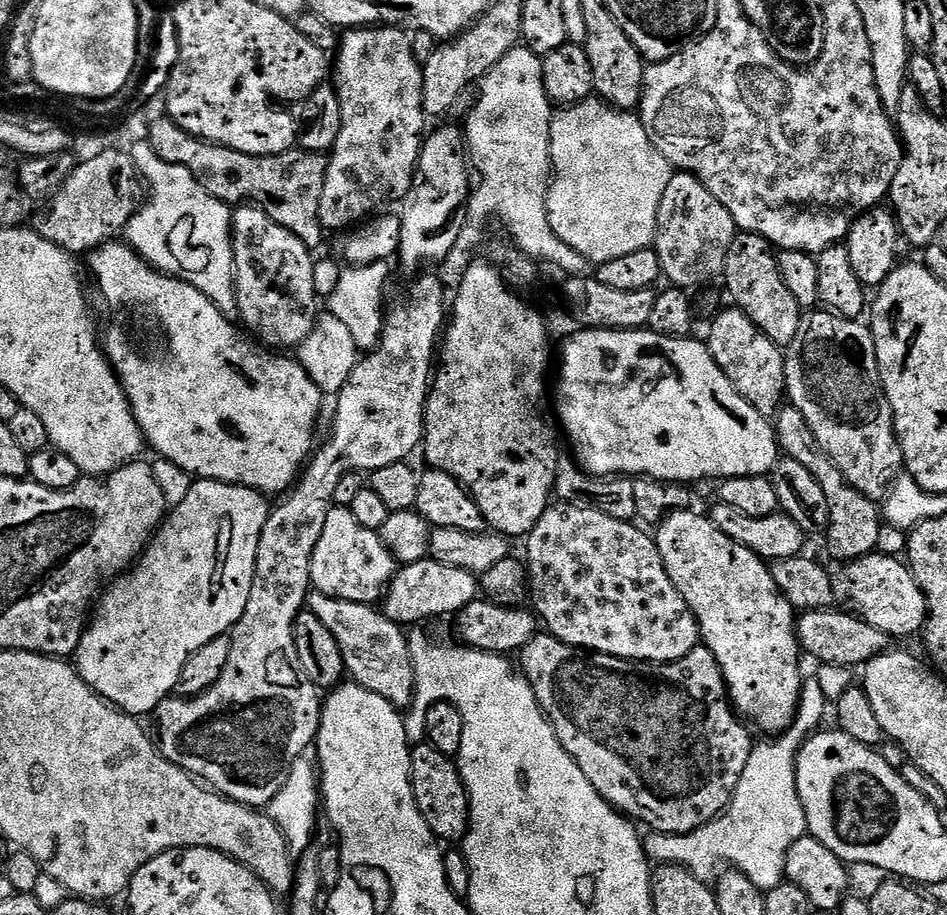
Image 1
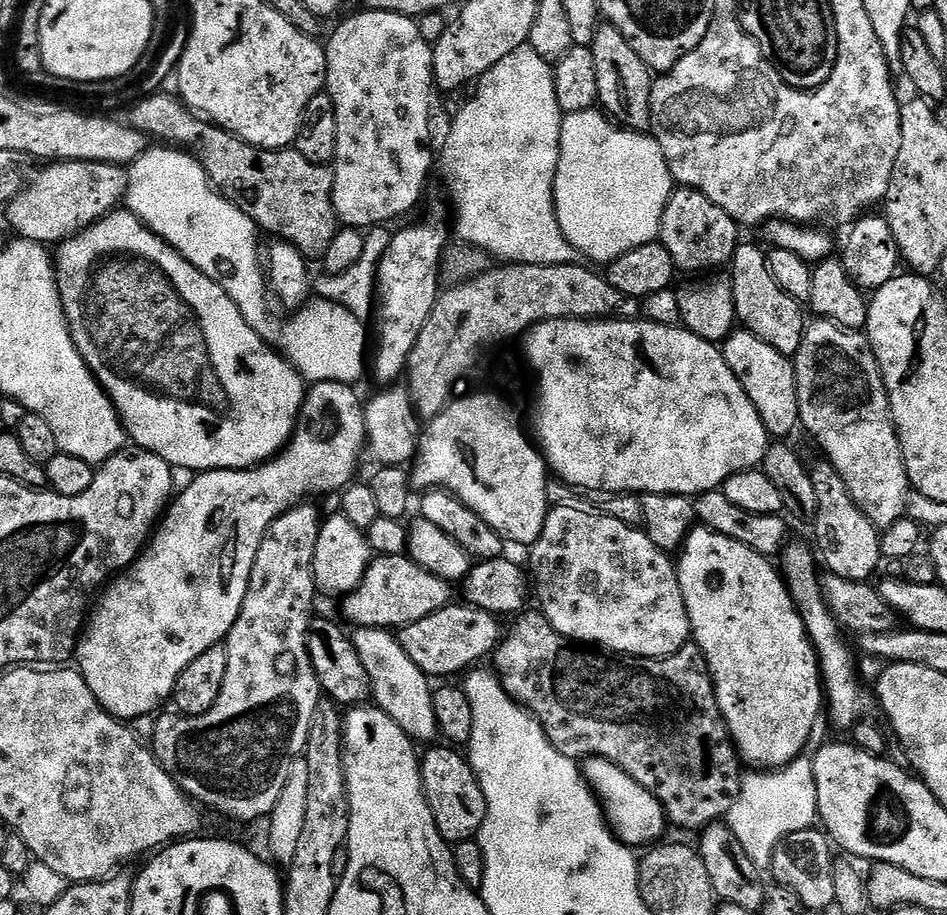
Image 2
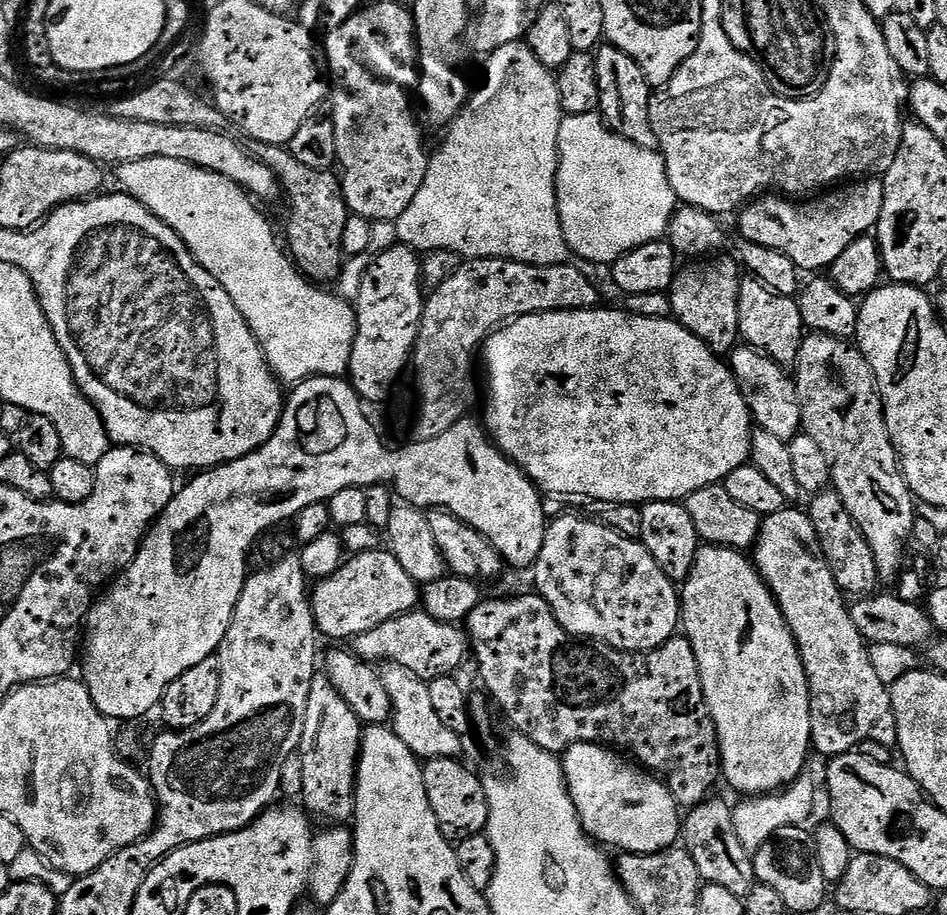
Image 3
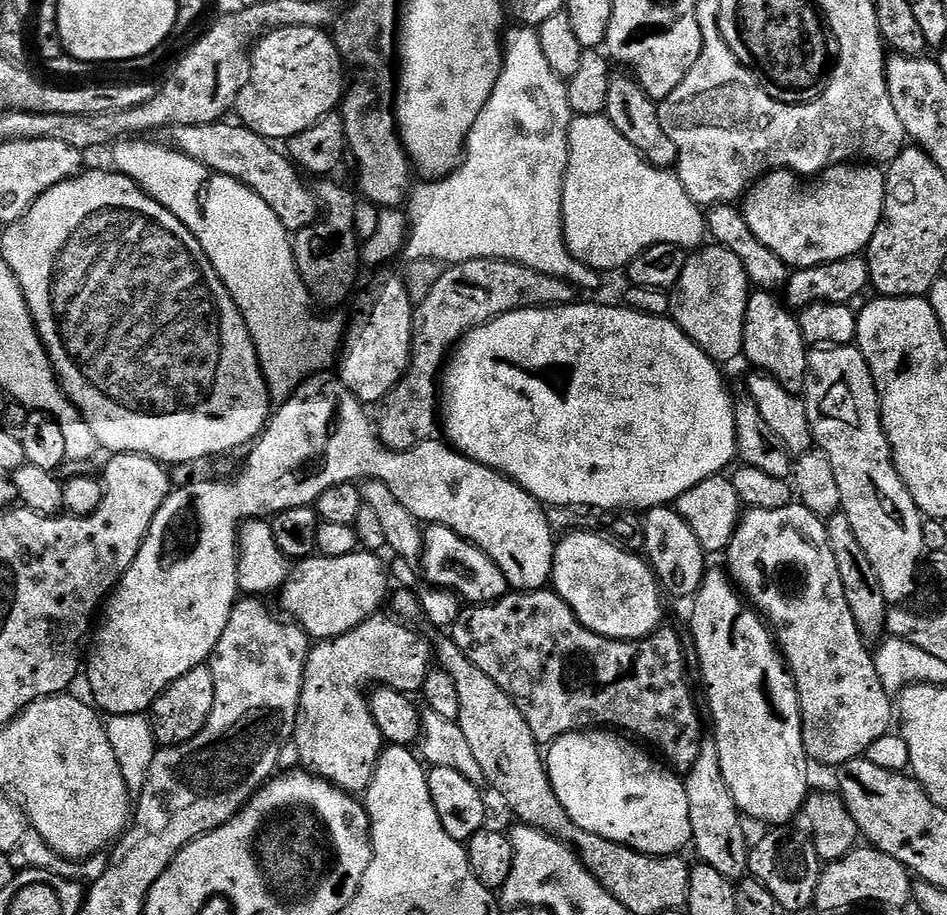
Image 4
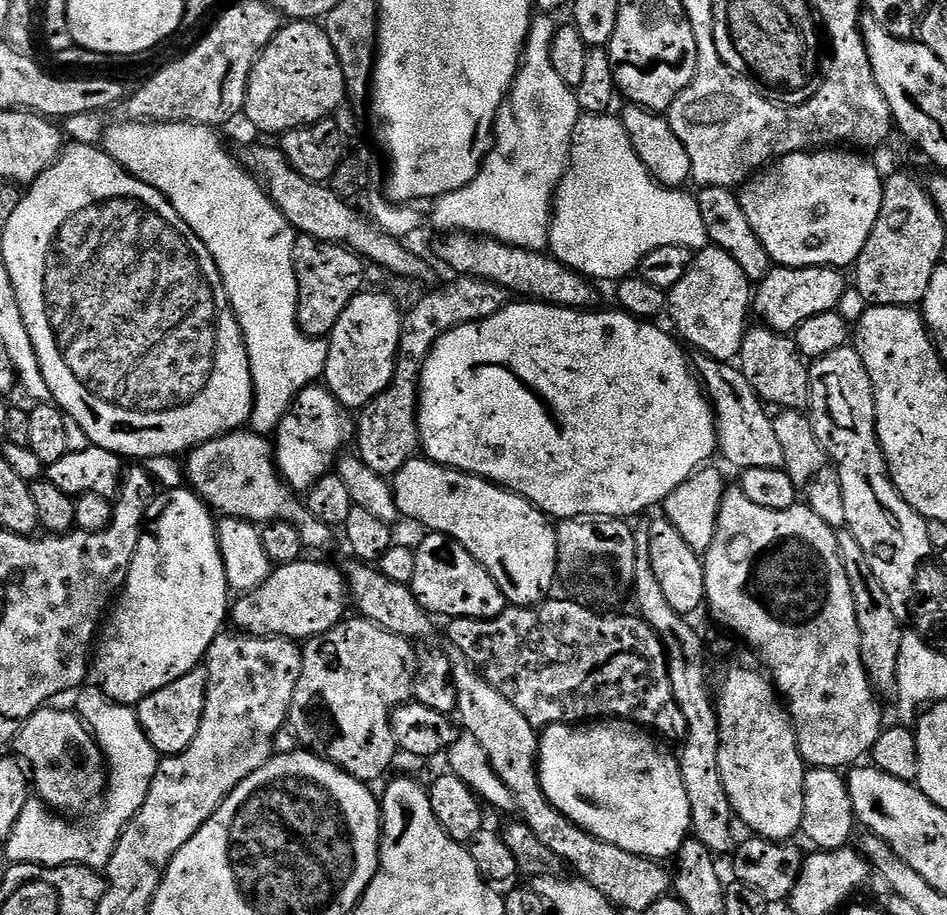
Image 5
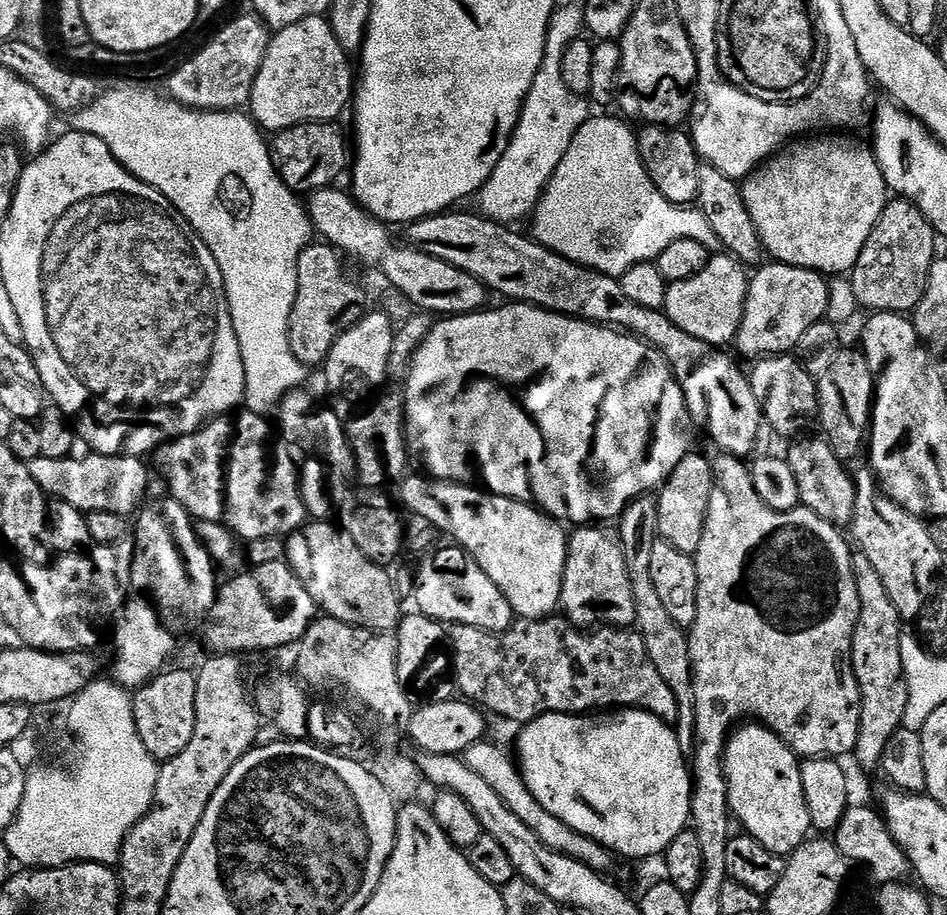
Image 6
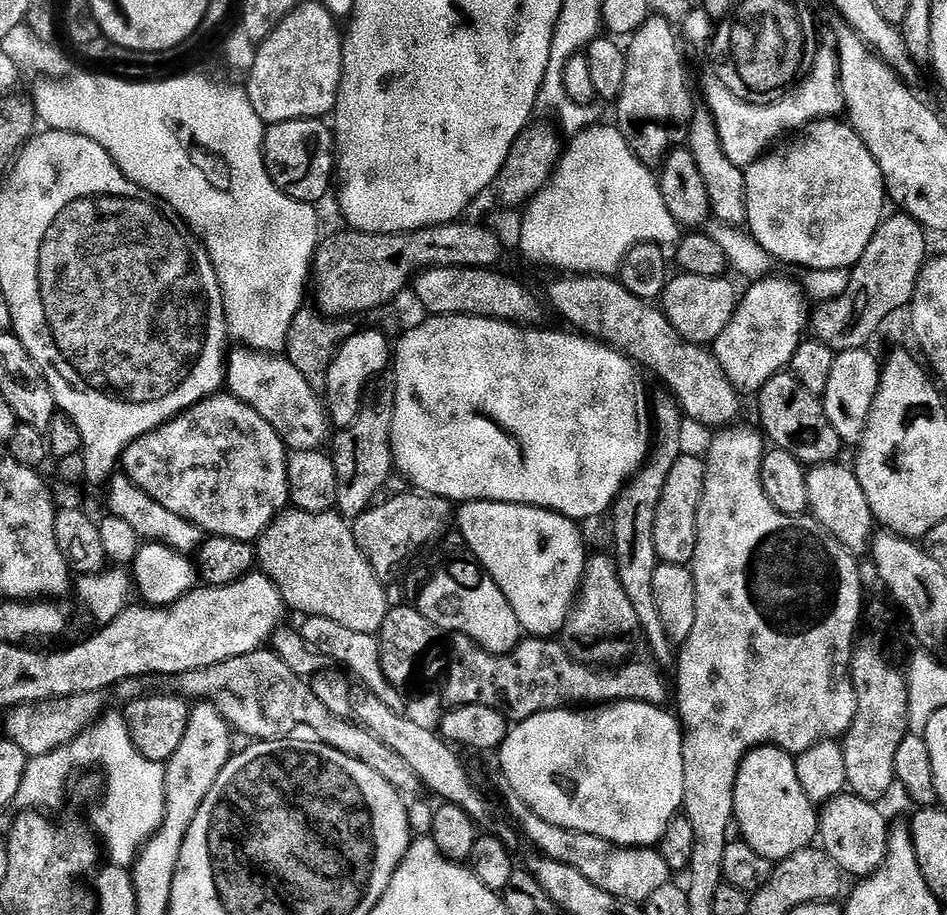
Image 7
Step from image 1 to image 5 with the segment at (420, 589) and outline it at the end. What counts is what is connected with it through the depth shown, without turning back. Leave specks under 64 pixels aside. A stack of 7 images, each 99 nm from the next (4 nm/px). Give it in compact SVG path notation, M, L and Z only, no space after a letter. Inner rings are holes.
M308 559L290 562L290 566L273 567L264 584L243 593L240 601L231 605L231 623L236 623L241 633L250 636L285 636L297 642L326 634L326 630L339 624L346 616L344 607L350 604L345 573Z

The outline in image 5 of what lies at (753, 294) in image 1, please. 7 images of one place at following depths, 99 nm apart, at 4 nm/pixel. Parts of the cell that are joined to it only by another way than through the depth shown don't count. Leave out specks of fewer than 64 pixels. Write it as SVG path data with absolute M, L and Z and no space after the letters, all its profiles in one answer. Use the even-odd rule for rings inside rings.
M767 326L759 327L749 327L748 331L745 332L742 350L738 357L738 367L743 372L746 382L750 382L750 386L754 386L754 390L765 405L773 406L772 404L777 404L775 407L780 410L807 409L812 395L812 383L808 377L810 368L802 353L798 350L795 339L791 335L776 332L773 328Z

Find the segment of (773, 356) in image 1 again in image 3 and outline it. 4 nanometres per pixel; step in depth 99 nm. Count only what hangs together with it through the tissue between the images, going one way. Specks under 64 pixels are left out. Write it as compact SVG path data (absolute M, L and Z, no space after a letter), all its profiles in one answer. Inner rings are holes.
M747 346L732 349L730 367L755 427L766 430L766 434L774 434L774 438L795 441L795 436L801 435L804 419L796 381L790 375L789 369L783 364L774 362L765 352Z

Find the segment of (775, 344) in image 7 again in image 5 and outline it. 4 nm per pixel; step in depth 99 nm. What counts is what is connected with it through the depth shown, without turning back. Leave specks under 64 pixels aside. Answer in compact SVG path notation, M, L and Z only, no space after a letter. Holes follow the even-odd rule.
M773 267L772 273L759 281L758 287L754 292L754 312L760 315L765 325L773 328L776 332L785 334L795 333L806 318L814 318L814 314L826 314L827 312L837 311L840 307L840 299L846 287L844 281L845 273L839 268L781 268Z

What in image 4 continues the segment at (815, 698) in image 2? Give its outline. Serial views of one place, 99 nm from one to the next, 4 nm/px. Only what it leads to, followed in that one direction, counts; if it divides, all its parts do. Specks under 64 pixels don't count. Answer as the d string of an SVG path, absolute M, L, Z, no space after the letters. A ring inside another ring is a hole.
M709 567L704 573L700 589L696 595L691 597L692 604L692 640L696 643L696 660L700 663L700 676L704 679L704 688L708 691L708 708L712 711L712 728L716 749L718 750L718 762L722 762L722 778L726 778L726 786L730 786L730 794L734 798L737 810L749 820L760 820L766 826L788 826L793 823L792 819L801 815L805 800L810 795L808 788L808 767L810 761L804 749L804 739L802 738L802 714L800 713L800 699L796 683L792 677L792 672L784 662L784 657L780 655L780 649L772 635L771 628L768 627L763 616L755 608L749 606L743 595L732 583L732 577L727 571Z

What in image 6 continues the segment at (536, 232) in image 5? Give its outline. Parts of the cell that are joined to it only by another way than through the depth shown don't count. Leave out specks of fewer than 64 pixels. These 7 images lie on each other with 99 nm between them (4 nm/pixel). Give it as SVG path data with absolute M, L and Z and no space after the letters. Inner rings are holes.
M561 3L553 12L546 34L544 61L532 83L532 95L524 99L520 107L520 120L512 132L512 141L478 193L479 211L488 219L505 226L515 225L515 220L527 221L535 213L536 205L540 203L554 170L558 170L558 162L566 158L566 150L570 150L574 142L576 128L564 128L563 102L547 100L544 96L554 95L556 88L561 87L562 54L570 42L581 39L584 31L584 10L579 3Z

